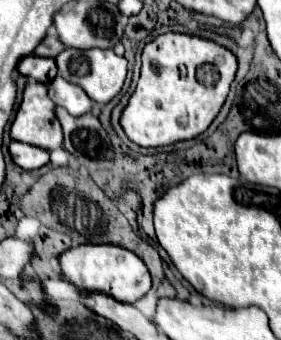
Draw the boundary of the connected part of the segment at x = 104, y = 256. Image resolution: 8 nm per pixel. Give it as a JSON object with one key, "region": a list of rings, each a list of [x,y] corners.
{"region":[[[84,244],[66,250],[60,256],[62,276],[84,292],[104,292],[120,302],[136,302],[152,288],[152,278],[146,264],[128,248],[116,244]]]}

